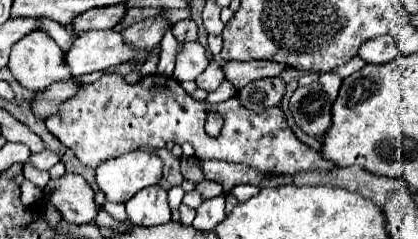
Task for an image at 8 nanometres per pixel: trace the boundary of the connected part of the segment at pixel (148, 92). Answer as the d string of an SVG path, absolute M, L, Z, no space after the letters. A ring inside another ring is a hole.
M103 74L97 82L87 84L75 98L67 100L63 104L63 108L59 110L57 116L51 116L45 120L47 130L57 136L69 150L73 150L73 154L81 160L81 164L85 166L99 166L101 162L109 160L109 158L117 158L121 154L139 150L139 148L163 148L167 142L175 142L175 144L183 144L189 142L195 148L195 156L201 160L227 160L230 163L247 164L253 170L259 170L261 174L267 176L293 176L297 172L305 172L305 170L325 170L331 172L335 168L335 162L323 160L319 156L319 152L311 150L307 144L303 144L295 132L289 128L287 118L283 114L283 110L279 106L267 108L263 112L249 112L245 110L237 96L221 102L221 104L209 104L207 100L195 100L193 96L189 96L181 84L171 78L171 76L145 76L141 78L137 84L127 84L125 78L121 74ZM207 112L221 112L225 118L223 130L219 136L209 136L205 132L205 118Z

